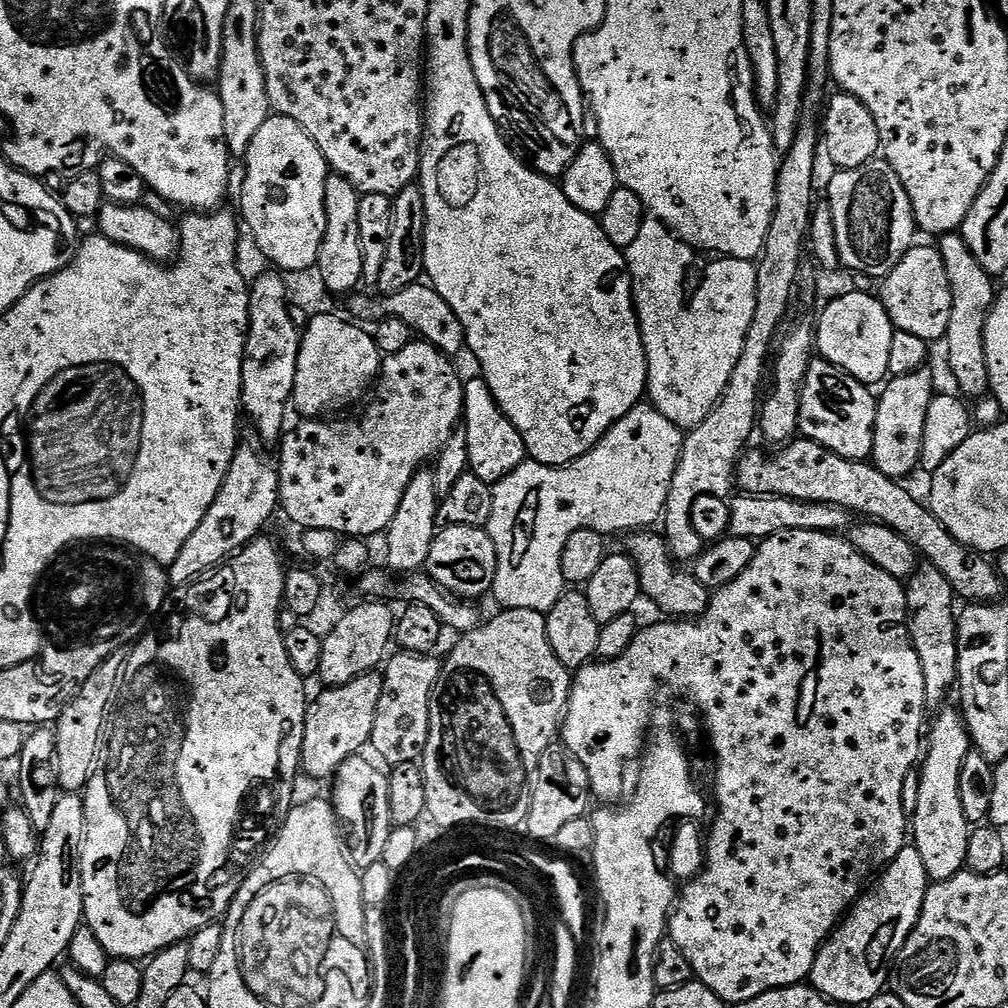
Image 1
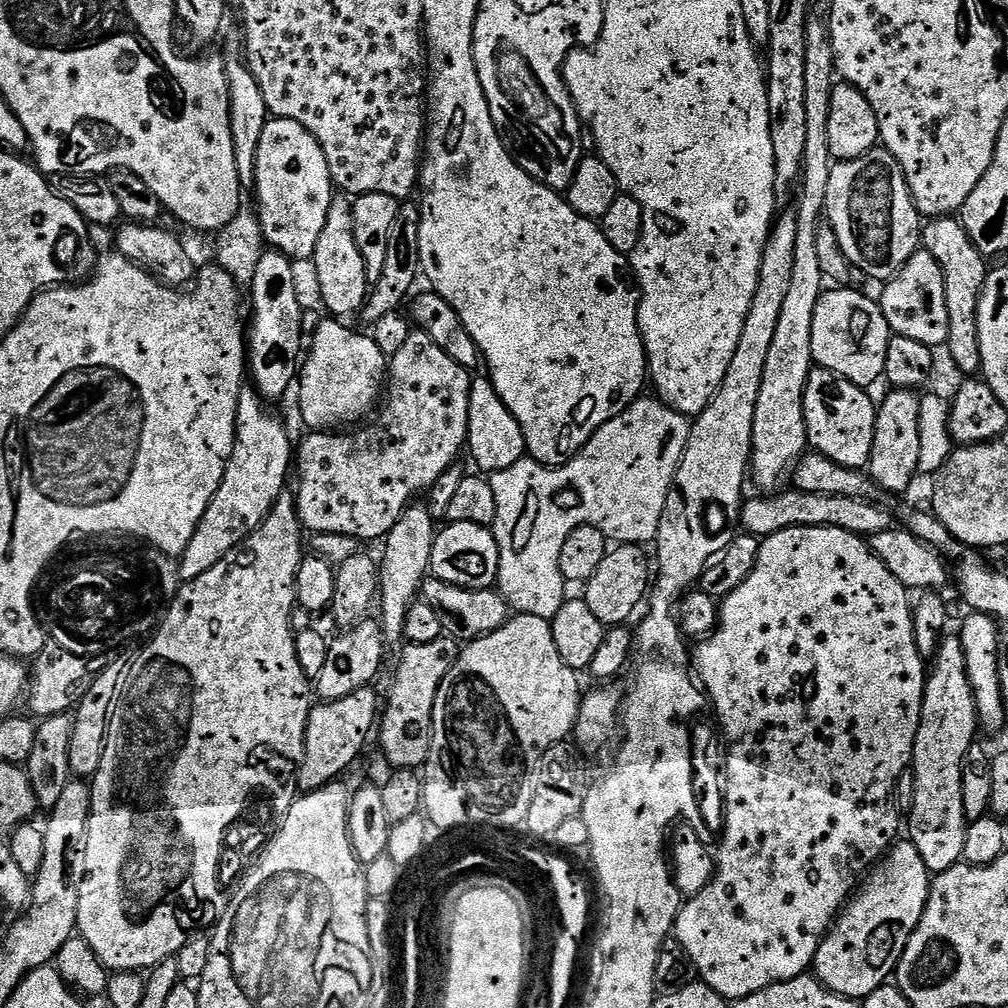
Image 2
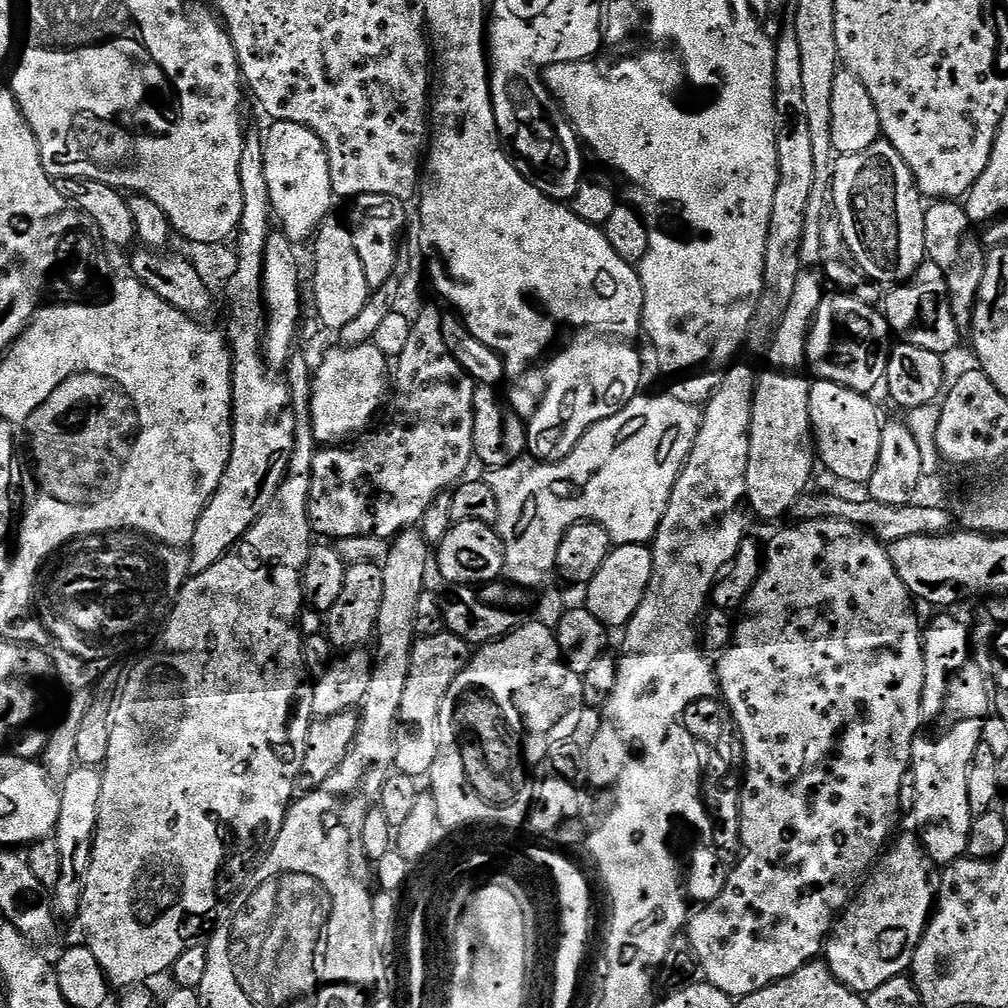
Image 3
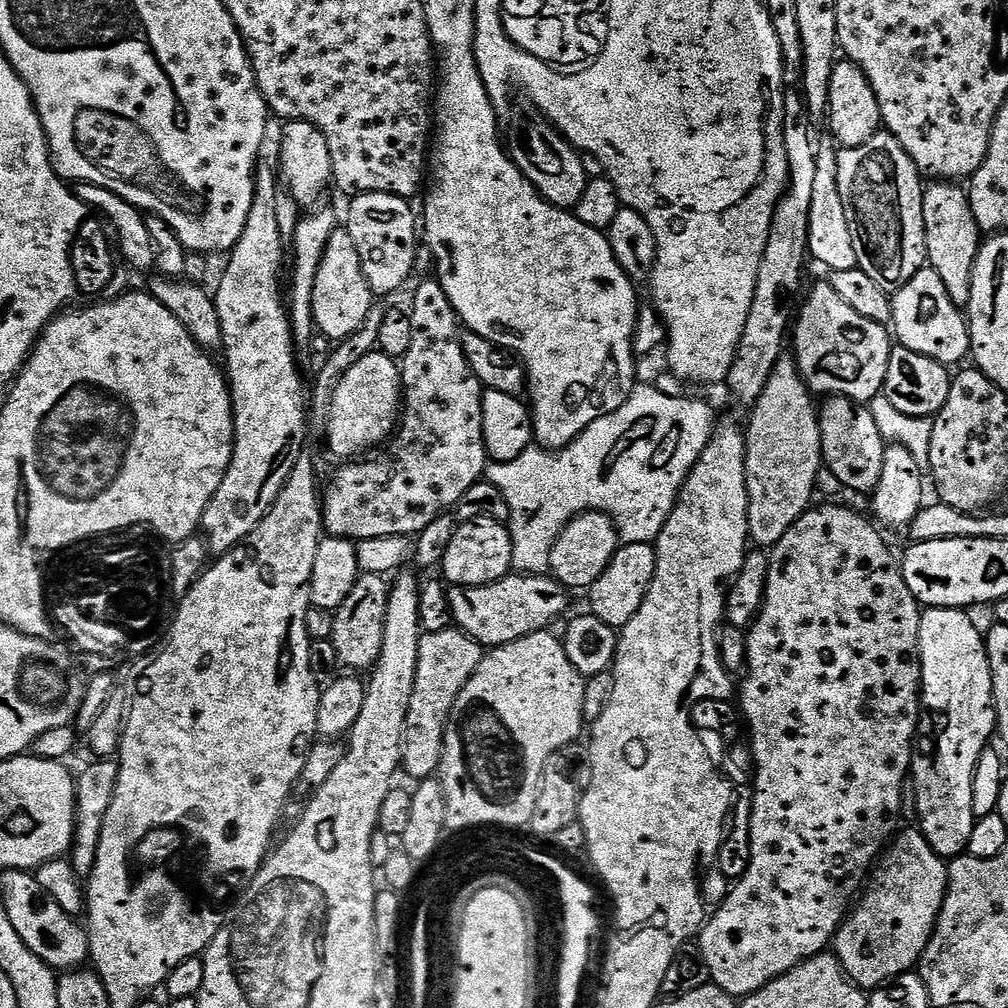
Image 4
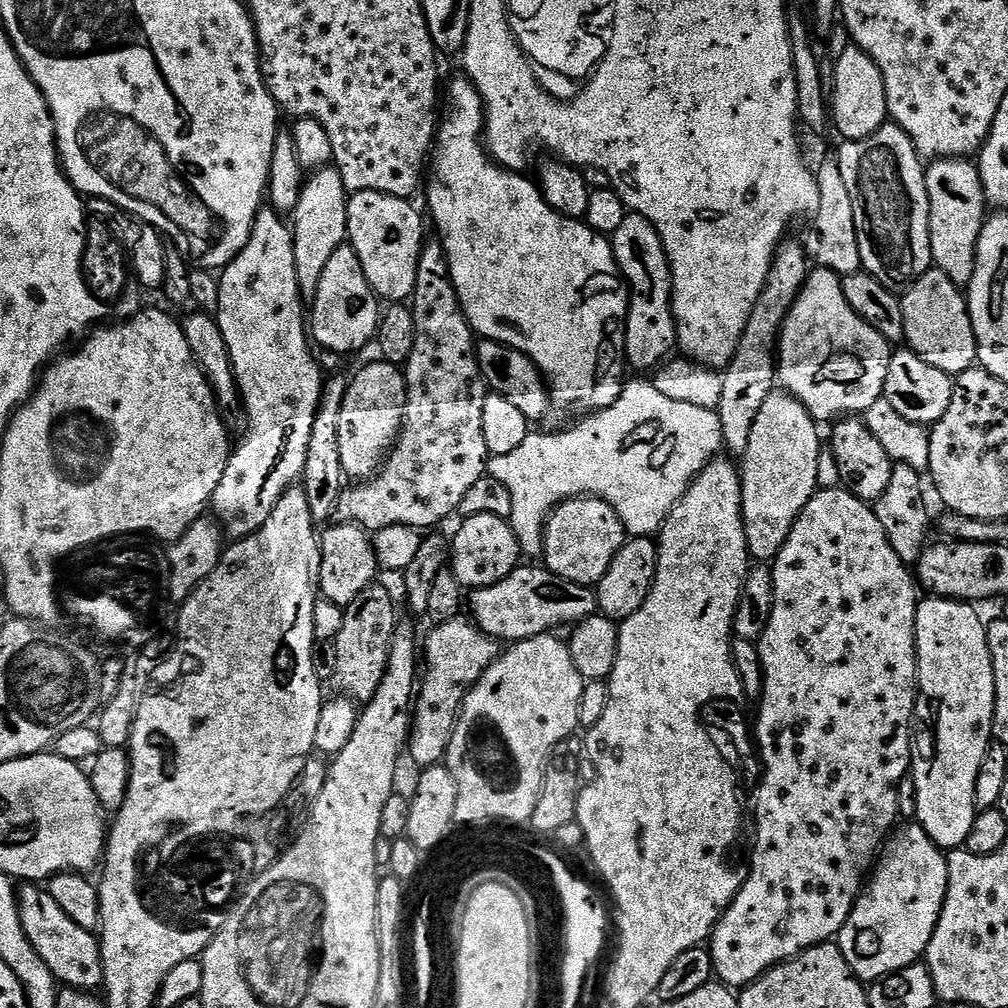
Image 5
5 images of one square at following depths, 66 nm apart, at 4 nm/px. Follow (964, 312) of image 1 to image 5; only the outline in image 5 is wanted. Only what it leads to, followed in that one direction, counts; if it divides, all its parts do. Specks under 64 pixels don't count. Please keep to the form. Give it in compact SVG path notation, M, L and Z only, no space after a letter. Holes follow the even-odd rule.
M936 158L927 165L924 181L930 202L930 250L933 265L940 268L942 274L950 278L950 282L967 286L974 278L978 238L986 219L986 201L979 167L968 158Z

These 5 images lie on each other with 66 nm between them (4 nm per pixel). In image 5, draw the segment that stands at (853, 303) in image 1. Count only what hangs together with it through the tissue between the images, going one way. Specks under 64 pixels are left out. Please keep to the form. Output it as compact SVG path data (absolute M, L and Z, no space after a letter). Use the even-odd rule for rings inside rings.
M815 267L802 286L790 314L780 331L778 345L778 384L801 400L806 410L817 422L835 421L849 414L863 414L884 394L886 370L890 366L893 349L889 341L874 330L861 316L854 314L850 302L846 302L844 285L841 277L835 272Z

